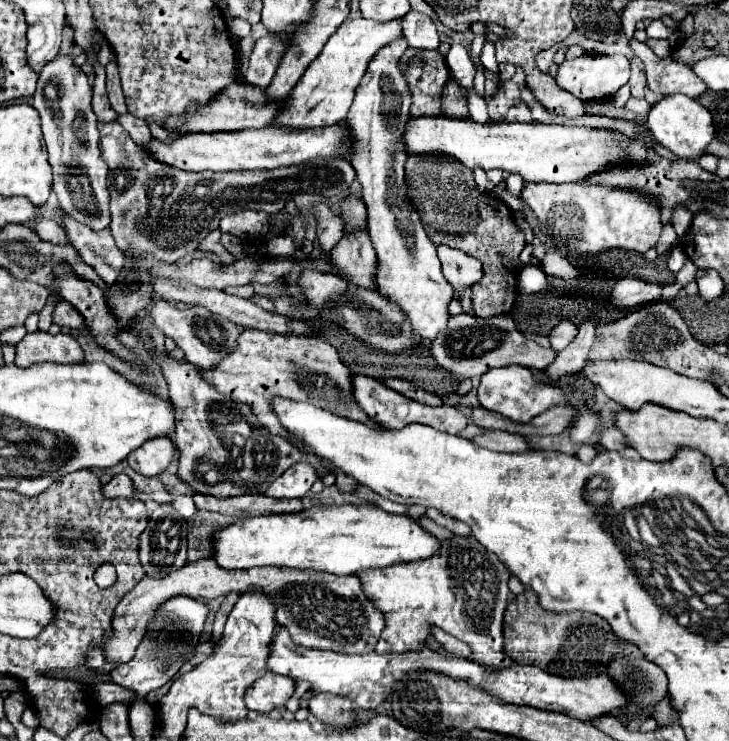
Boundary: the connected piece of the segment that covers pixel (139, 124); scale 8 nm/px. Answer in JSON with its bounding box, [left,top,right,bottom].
[118,113,152,145]

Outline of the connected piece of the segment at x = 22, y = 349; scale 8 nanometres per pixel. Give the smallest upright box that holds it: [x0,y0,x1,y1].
[16,331,84,367]

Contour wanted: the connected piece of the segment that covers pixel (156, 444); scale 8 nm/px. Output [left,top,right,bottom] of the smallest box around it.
[128,437,174,477]

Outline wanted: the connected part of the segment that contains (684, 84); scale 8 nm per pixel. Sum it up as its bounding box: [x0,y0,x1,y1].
[630,39,706,99]

